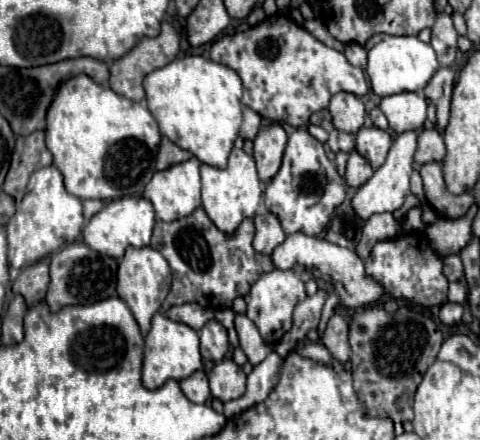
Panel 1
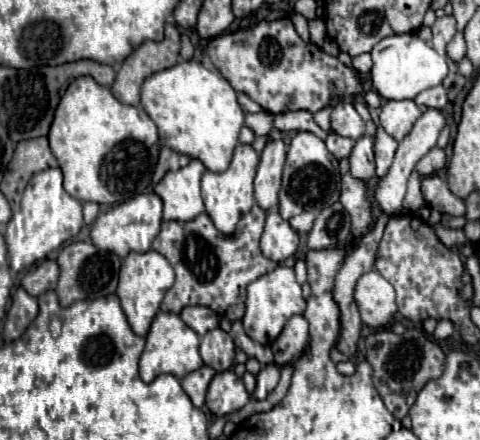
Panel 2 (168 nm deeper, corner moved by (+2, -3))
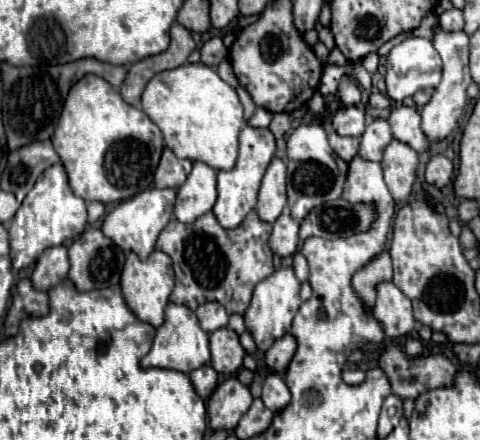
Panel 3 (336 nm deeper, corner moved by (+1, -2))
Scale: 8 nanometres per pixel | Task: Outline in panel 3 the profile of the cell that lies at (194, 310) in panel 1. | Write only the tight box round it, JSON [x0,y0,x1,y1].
[195,303,229,333]

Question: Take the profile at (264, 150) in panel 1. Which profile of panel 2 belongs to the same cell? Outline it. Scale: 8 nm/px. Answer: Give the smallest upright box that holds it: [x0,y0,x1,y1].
[254,140,286,210]

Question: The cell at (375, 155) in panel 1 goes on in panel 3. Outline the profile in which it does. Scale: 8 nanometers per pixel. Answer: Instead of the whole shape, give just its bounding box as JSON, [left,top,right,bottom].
[383,139,419,201]

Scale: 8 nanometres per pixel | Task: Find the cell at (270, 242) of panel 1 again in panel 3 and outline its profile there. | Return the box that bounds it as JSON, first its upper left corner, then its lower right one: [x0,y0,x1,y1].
[269,211,299,259]

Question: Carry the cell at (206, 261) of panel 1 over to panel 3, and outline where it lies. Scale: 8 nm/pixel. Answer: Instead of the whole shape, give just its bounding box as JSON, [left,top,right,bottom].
[155,211,275,315]

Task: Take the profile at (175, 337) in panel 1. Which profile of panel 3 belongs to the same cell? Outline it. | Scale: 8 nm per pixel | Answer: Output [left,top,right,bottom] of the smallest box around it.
[141,303,209,373]

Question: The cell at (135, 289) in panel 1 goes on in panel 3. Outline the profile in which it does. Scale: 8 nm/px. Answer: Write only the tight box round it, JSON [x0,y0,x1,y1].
[121,251,175,327]

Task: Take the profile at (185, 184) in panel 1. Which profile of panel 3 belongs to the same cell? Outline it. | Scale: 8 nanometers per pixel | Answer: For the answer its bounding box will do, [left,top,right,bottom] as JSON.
[175,163,217,223]

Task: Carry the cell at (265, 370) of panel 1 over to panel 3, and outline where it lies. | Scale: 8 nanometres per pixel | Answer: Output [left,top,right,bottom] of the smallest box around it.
[261,373,289,413]

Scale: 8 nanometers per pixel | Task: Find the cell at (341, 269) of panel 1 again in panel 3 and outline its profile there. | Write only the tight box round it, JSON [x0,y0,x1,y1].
[373,281,415,339]

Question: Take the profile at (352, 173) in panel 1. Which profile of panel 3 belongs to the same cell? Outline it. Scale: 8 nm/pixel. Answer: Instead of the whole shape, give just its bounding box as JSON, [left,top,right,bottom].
[359,119,393,161]

